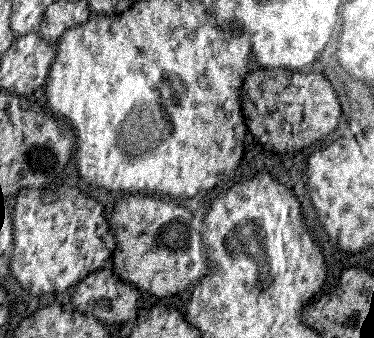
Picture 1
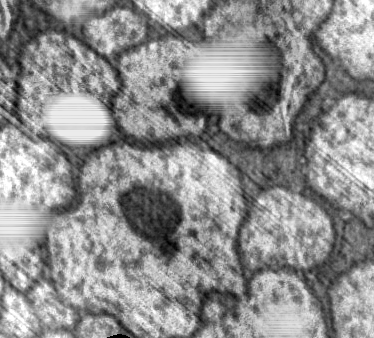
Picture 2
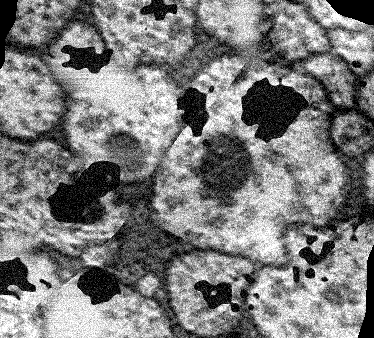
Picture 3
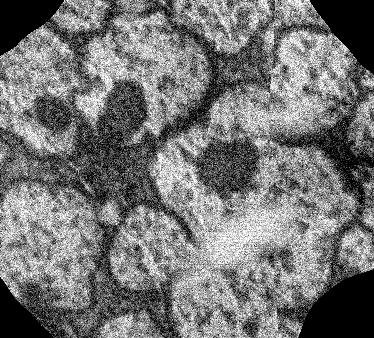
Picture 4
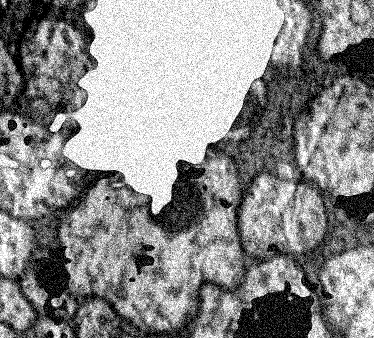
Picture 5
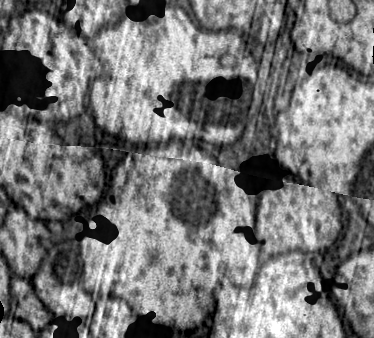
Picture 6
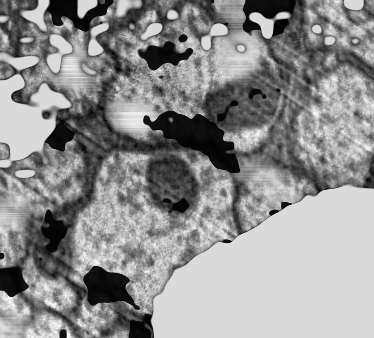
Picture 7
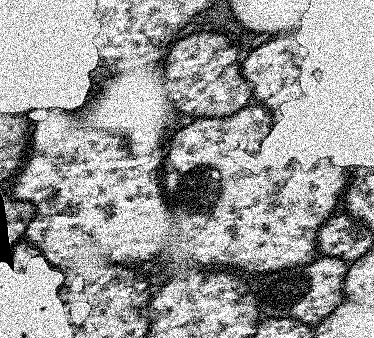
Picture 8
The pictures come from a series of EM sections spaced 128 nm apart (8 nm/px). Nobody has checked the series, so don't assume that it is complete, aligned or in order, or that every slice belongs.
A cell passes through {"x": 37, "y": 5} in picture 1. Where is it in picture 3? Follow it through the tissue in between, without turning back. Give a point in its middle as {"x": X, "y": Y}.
{"x": 358, "y": 49}

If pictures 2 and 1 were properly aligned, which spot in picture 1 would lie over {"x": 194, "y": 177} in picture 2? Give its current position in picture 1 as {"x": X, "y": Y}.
{"x": 194, "y": 161}

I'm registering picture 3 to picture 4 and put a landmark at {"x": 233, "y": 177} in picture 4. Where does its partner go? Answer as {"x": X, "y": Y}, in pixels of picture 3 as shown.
{"x": 230, "y": 180}

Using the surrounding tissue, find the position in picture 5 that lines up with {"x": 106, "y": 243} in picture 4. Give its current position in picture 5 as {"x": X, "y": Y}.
{"x": 311, "y": 189}

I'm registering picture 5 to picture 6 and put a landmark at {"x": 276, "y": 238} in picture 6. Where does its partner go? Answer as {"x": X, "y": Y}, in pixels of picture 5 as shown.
{"x": 259, "y": 235}

